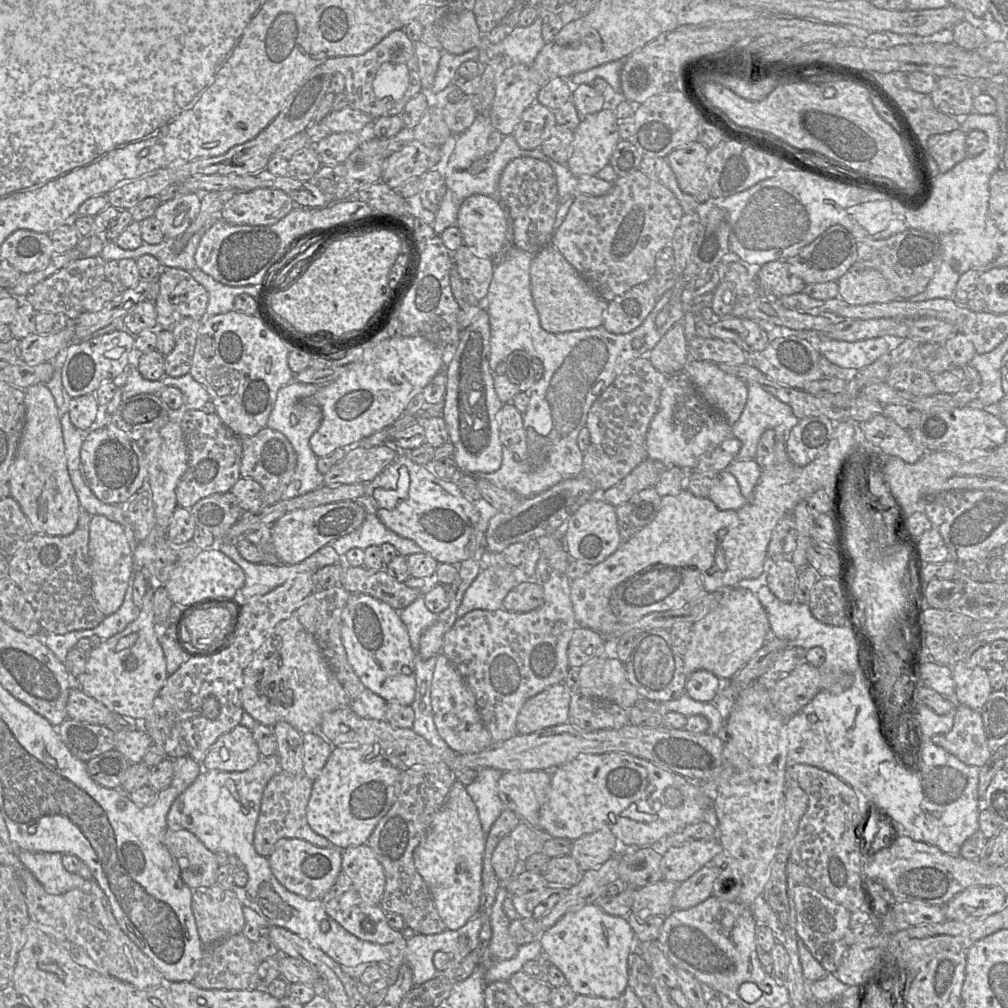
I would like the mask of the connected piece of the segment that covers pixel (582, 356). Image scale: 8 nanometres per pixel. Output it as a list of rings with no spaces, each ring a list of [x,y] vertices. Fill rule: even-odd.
[[[501,202],[507,219],[507,233],[506,233],[506,239],[505,244],[502,247],[501,251],[498,254],[498,259],[494,262],[494,270],[493,270],[493,277],[491,280],[491,283],[488,288],[487,296],[485,297],[485,301],[483,303],[483,308],[485,308],[489,314],[489,323],[490,323],[490,354],[489,354],[489,365],[491,370],[493,371],[497,365],[504,361],[505,358],[515,350],[523,350],[527,352],[529,355],[535,358],[539,358],[544,367],[544,373],[540,380],[535,382],[535,384],[525,391],[529,397],[529,403],[527,406],[526,411],[522,414],[523,417],[523,438],[515,445],[513,446],[503,446],[502,448],[502,463],[498,470],[492,473],[483,473],[483,472],[472,472],[468,473],[471,476],[473,476],[476,479],[485,479],[492,484],[495,484],[497,486],[500,486],[505,489],[512,490],[518,494],[520,494],[523,497],[530,497],[535,496],[539,494],[540,492],[543,492],[547,490],[548,488],[552,487],[553,485],[557,484],[558,482],[571,478],[574,476],[579,475],[583,471],[583,452],[579,449],[577,445],[577,437],[579,434],[579,431],[586,426],[586,419],[588,412],[590,410],[590,407],[592,406],[593,402],[603,393],[603,391],[614,381],[614,379],[617,377],[618,374],[621,373],[621,371],[624,369],[627,363],[632,361],[633,359],[639,358],[639,357],[645,357],[647,356],[648,352],[653,349],[653,347],[657,344],[657,342],[660,339],[661,335],[659,332],[663,328],[663,326],[668,322],[668,320],[661,326],[656,327],[656,319],[658,314],[662,310],[668,310],[669,317],[671,317],[671,310],[673,309],[673,302],[672,297],[674,296],[674,292],[678,292],[681,284],[676,284],[673,286],[670,290],[666,291],[661,297],[657,299],[657,302],[652,309],[652,311],[648,314],[648,316],[645,318],[643,323],[637,327],[636,329],[632,330],[629,333],[624,334],[614,334],[606,330],[603,325],[596,327],[596,328],[590,328],[590,329],[580,329],[575,331],[568,331],[568,332],[562,332],[562,333],[550,333],[544,330],[540,325],[540,319],[539,315],[537,313],[537,310],[534,306],[532,294],[531,294],[531,287],[530,287],[530,265],[531,261],[533,259],[533,254],[526,253],[525,251],[517,248],[513,243],[513,225],[510,219],[510,215],[508,211],[506,210],[505,206]],[[636,338],[643,339],[643,345],[636,349],[633,347],[632,342]]]

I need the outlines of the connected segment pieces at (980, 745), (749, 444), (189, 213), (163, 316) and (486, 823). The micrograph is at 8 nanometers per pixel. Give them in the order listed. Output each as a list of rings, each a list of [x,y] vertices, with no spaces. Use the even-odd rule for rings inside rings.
[[[958,704],[954,710],[952,729],[948,733],[934,735],[932,737],[932,742],[970,766],[983,766],[992,754],[988,746],[980,711],[973,710],[960,704]]]
[[[745,381],[748,395],[740,418],[731,426],[731,434],[741,442],[736,460],[755,459],[756,448],[761,435],[768,429],[775,429],[783,422],[799,421],[792,408],[764,390],[754,381]]]
[[[186,192],[163,202],[154,213],[160,222],[165,239],[182,235],[197,217],[201,193]]]
[[[161,267],[157,281],[159,295],[155,306],[160,329],[171,330],[176,322],[185,317],[200,321],[206,318],[208,292],[190,272]]]
[[[494,768],[478,769],[475,780],[466,786],[466,791],[477,808],[485,835],[505,808],[497,794],[497,783],[501,774],[501,771]]]

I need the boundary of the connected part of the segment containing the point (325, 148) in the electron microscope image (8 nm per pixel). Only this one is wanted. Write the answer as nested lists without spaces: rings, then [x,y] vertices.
[[[353,132],[330,133],[322,139],[314,149],[322,165],[338,165],[360,146],[362,135]]]

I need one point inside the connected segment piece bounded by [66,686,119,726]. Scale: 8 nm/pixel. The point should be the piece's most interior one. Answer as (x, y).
(81, 707)

